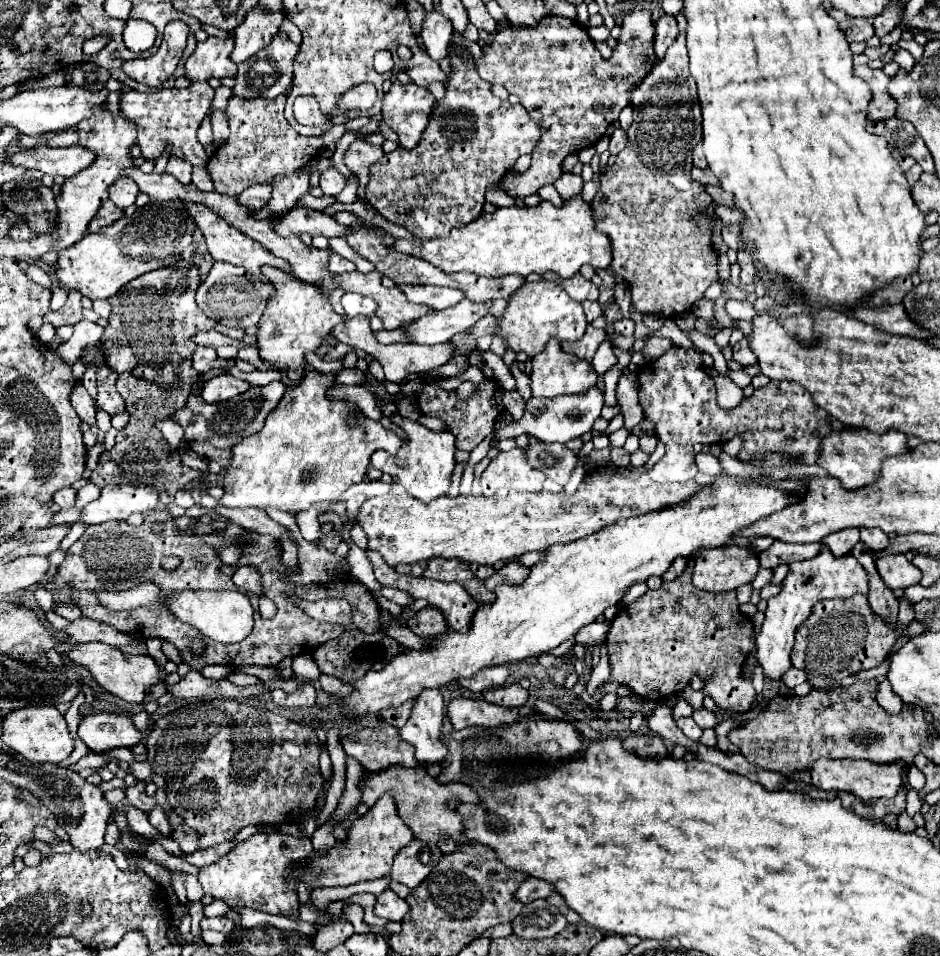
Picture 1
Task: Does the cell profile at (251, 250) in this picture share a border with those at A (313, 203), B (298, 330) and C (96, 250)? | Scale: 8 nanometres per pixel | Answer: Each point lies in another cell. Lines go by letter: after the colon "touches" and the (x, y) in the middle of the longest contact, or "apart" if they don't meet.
A: apart
B: touches (275, 267)
C: touches (187, 214)

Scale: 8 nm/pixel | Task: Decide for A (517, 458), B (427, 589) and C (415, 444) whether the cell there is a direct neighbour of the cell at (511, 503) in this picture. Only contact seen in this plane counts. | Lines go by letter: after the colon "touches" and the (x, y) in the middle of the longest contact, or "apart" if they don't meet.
A: touches (511, 490)
B: touches (387, 564)
C: touches (423, 501)

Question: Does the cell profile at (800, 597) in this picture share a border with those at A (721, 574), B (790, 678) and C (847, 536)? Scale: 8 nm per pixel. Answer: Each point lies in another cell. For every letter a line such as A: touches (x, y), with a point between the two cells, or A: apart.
A: apart
B: touches (783, 673)
C: touches (832, 553)

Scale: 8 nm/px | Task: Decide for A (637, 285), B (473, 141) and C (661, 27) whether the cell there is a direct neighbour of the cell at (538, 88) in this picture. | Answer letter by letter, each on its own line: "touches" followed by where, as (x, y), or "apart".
A: touches (630, 94)
B: touches (534, 122)
C: touches (652, 43)

